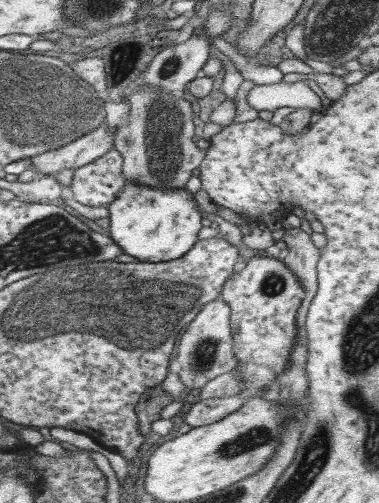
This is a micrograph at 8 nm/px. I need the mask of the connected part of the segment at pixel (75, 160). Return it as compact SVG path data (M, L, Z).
M104 121L92 132L77 137L74 142L67 141L60 148L34 156L30 167L37 169L41 176L56 176L63 169L76 170L114 149L116 134L117 131L112 132Z

